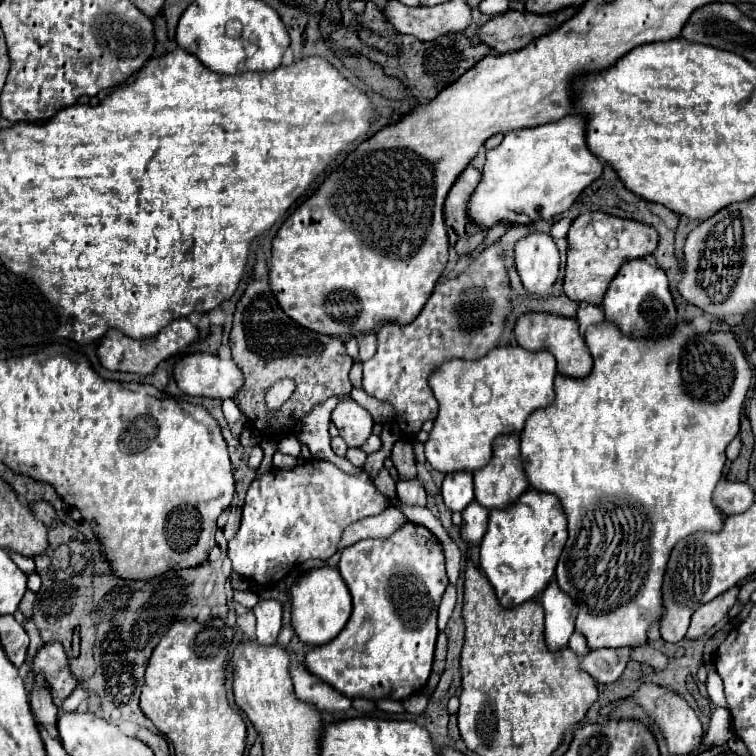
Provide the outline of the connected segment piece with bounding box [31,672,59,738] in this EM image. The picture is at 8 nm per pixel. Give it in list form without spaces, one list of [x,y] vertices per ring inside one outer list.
[[[39,672],[39,676],[35,678],[33,690],[31,690],[31,710],[35,714],[35,720],[39,724],[43,724],[47,728],[47,732],[51,732],[51,736],[57,736],[57,728],[55,728],[55,720],[57,720],[57,706],[53,704],[53,696],[51,696],[51,688],[45,682],[45,676]]]

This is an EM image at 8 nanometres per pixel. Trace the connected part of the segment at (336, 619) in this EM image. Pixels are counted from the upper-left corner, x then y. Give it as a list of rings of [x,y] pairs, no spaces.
[[[331,566],[309,570],[307,576],[303,576],[291,588],[291,610],[293,610],[291,624],[303,644],[323,646],[335,636],[339,636],[339,632],[345,628],[351,616],[351,596],[339,570]]]

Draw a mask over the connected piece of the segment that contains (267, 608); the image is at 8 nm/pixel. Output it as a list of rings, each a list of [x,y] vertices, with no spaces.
[[[259,600],[253,608],[257,616],[257,640],[259,644],[273,644],[281,630],[281,602],[279,600]]]

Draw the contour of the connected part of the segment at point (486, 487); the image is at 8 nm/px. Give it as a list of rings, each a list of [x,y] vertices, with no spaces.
[[[499,436],[499,440],[495,440],[493,458],[485,468],[473,474],[473,480],[475,480],[475,500],[483,508],[487,510],[509,508],[509,504],[517,502],[519,496],[529,488],[521,466],[521,456],[519,456],[519,436]]]

